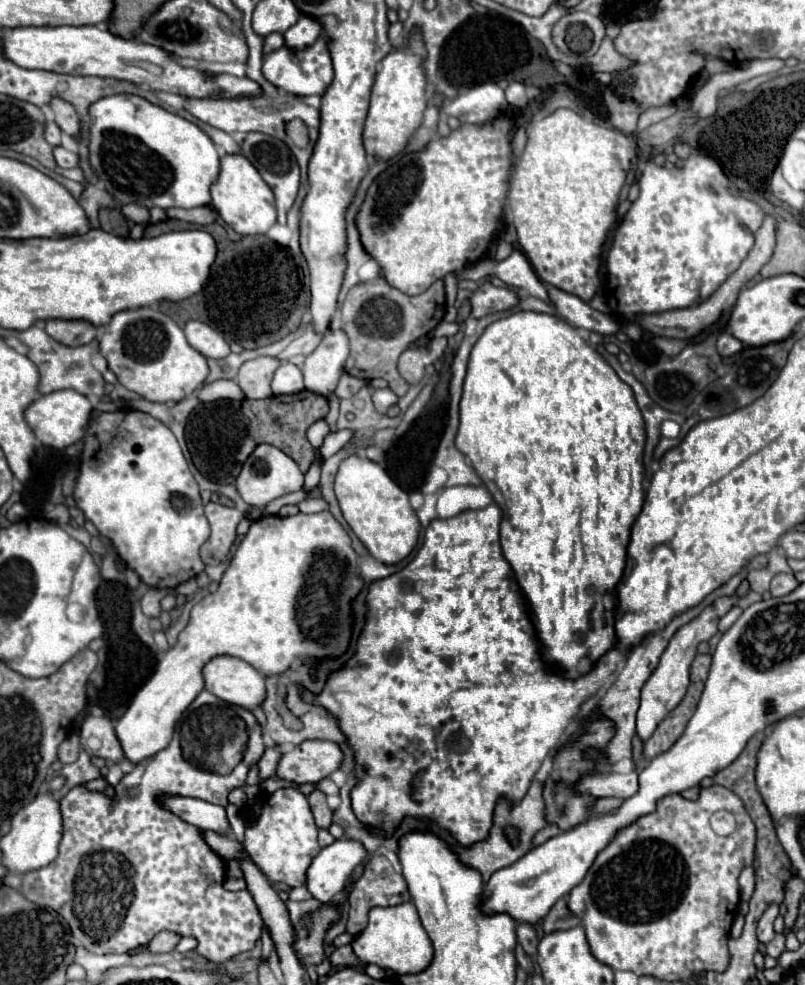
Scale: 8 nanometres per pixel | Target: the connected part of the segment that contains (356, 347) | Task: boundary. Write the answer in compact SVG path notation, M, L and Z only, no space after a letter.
M377 277L369 283L355 285L341 307L341 329L345 329L351 355L347 359L345 371L359 379L381 377L389 383L389 389L403 397L409 389L409 383L397 373L399 355L419 337L431 333L431 297L433 297L433 329L443 319L445 313L445 291L443 281L435 281L429 291L417 297L405 297L405 293L393 289L383 277Z

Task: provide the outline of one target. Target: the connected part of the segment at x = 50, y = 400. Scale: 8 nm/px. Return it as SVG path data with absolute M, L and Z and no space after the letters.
M63 389L57 393L41 395L35 403L31 403L25 411L25 421L29 423L35 437L43 445L53 447L53 449L65 449L65 447L77 443L85 435L89 419L91 419L91 411L93 411L93 407L85 395L81 395L77 391Z

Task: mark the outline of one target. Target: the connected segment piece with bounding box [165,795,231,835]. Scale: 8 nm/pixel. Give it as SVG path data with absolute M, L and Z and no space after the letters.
M169 797L165 801L165 807L177 815L179 819L183 819L185 823L191 823L199 829L211 829L219 835L229 835L231 827L229 821L225 817L225 807L221 805L213 805L201 799L193 799L193 797Z

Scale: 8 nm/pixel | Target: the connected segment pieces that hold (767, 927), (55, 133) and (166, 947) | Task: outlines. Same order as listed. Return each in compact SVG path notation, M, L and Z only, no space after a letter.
M771 905L771 907L763 913L763 917L759 919L759 925L757 925L757 939L759 939L759 943L767 945L767 943L773 941L773 937L775 937L773 919L775 919L777 915L779 915L779 905Z
M47 123L45 139L47 139L53 147L59 147L59 145L61 145L61 129L59 129L55 123Z
M161 931L161 933L157 933L157 935L151 939L151 943L147 945L147 949L149 949L151 953L173 951L175 945L179 943L179 939L181 939L181 935L173 933L173 931Z

